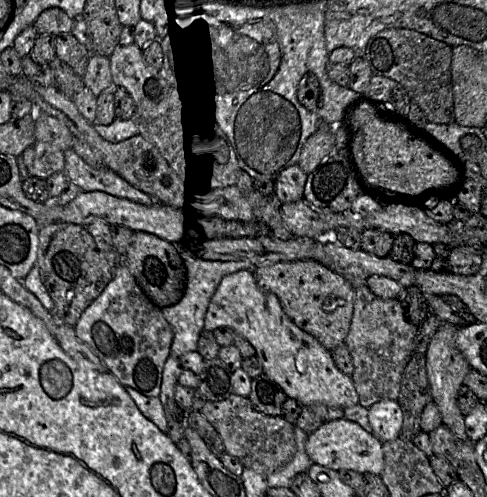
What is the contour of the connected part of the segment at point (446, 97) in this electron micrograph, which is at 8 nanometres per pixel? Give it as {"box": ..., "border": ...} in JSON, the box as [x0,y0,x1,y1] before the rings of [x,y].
{"box":[362,28,454,122],"border":[[[391,28],[380,31],[369,40],[362,58],[370,66],[373,75],[387,77],[401,84],[410,101],[419,106],[428,122],[454,122],[452,47],[414,30]]]}

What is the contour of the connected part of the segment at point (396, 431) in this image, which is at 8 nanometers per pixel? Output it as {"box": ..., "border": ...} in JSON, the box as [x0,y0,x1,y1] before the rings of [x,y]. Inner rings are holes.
{"box":[368,400,403,443],"border":[[[382,400],[368,408],[373,435],[382,443],[401,436],[403,411],[398,401]]]}

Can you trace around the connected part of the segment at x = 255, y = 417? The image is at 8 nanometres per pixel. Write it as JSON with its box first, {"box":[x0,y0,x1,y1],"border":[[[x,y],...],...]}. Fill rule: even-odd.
{"box":[200,393,297,474],"border":[[[233,393],[224,400],[207,401],[200,412],[219,433],[226,453],[236,457],[244,468],[271,474],[287,465],[297,451],[295,425],[282,416],[269,416],[256,411],[248,397]]]}

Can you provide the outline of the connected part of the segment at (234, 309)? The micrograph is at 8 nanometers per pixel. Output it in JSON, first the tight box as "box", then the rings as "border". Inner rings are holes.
{"box":[204,270,359,408],"border":[[[240,270],[225,276],[215,291],[205,316],[204,330],[212,332],[219,327],[229,327],[244,336],[255,348],[256,356],[262,364],[263,374],[277,383],[286,395],[302,406],[323,404],[348,408],[359,404],[359,396],[351,376],[342,373],[335,365],[331,352],[316,338],[301,330],[284,312],[278,297],[259,288],[255,273]]]}

